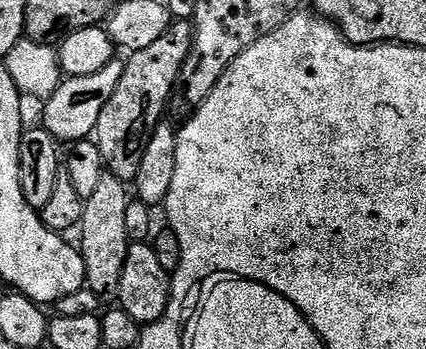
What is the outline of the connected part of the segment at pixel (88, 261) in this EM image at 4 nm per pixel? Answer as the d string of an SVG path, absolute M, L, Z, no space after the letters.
M108 171L100 179L96 191L85 198L86 210L82 216L80 234L82 233L82 245L80 252L86 268L86 283L89 289L97 297L109 298L108 295L117 294L120 287L120 275L124 271L126 256L131 247L128 235L128 207L131 194L126 194L127 182L116 179Z

